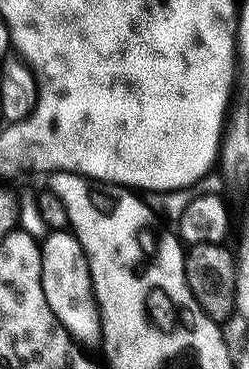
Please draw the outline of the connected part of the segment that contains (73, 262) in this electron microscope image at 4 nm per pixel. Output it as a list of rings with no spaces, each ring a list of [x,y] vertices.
[[[71,230],[53,231],[40,243],[42,257],[42,289],[46,293],[46,305],[54,313],[54,317],[65,327],[81,348],[99,348],[100,310],[94,297],[92,278],[88,262],[84,256],[82,245],[76,240]]]

